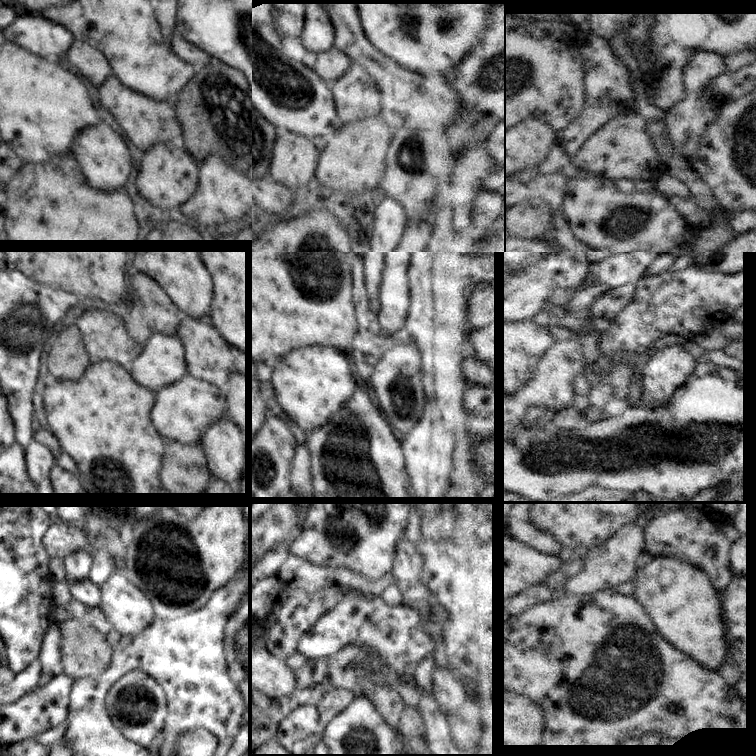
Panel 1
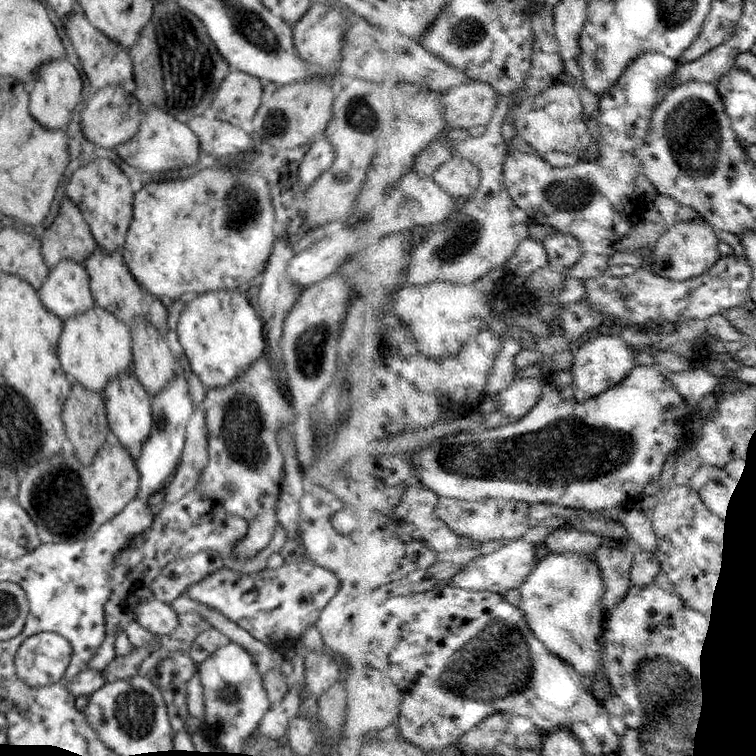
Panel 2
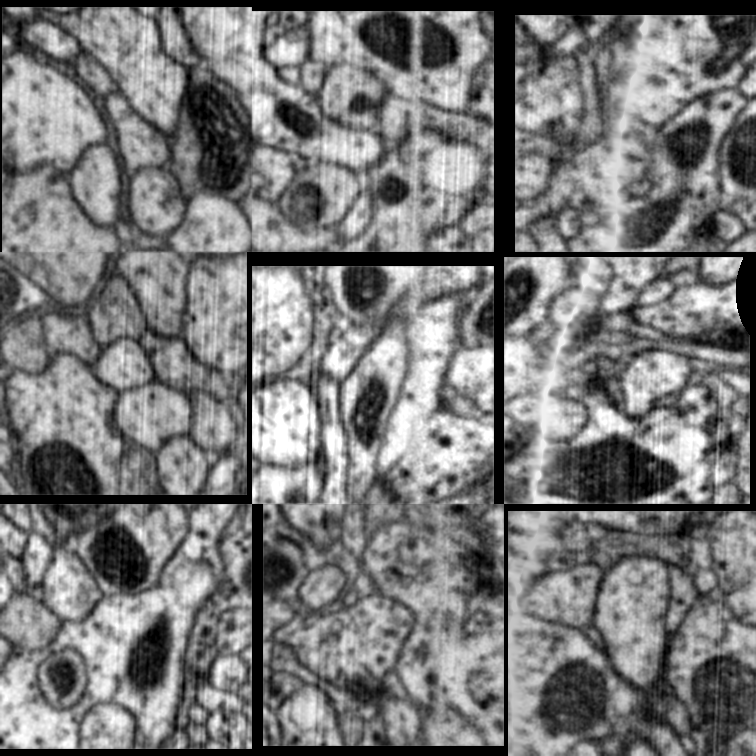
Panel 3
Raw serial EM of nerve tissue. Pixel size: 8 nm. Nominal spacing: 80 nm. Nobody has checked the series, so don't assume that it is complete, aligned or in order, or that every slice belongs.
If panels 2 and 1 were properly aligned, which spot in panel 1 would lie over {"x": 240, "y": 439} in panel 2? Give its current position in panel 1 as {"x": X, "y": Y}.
{"x": 342, "y": 481}

